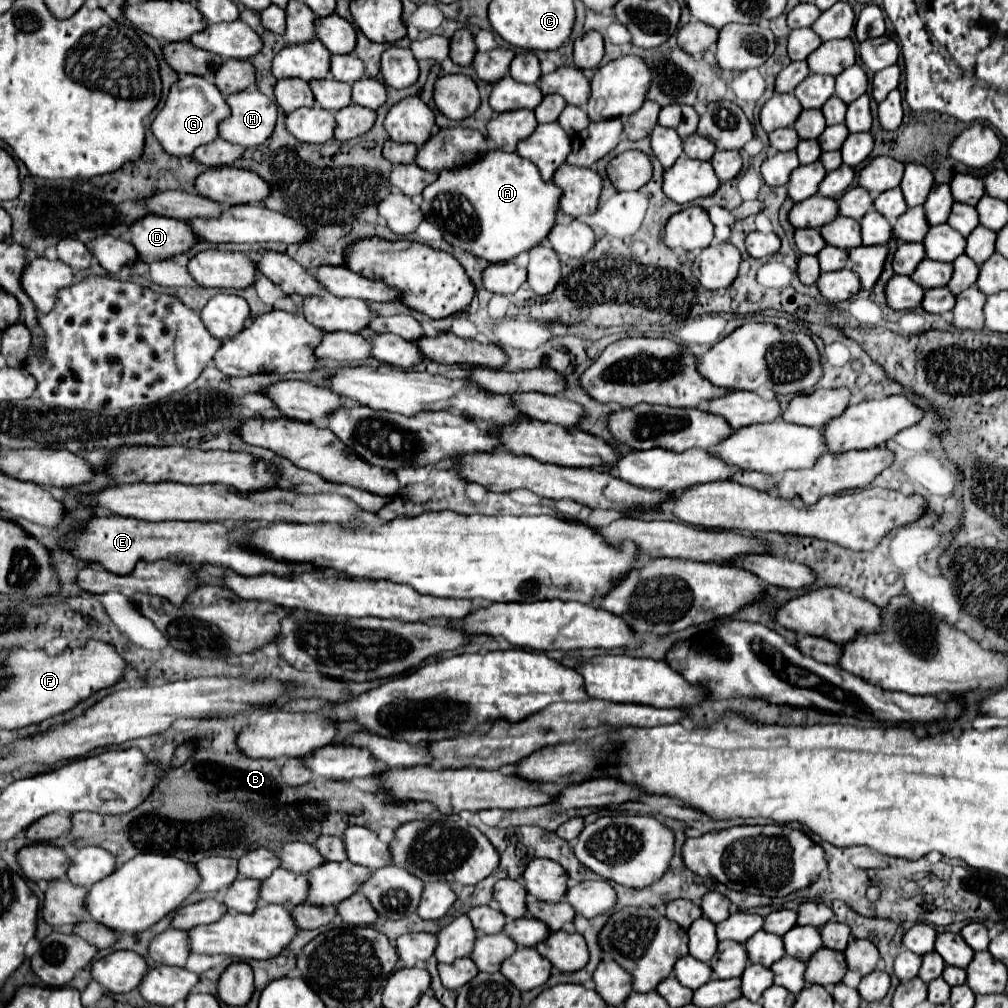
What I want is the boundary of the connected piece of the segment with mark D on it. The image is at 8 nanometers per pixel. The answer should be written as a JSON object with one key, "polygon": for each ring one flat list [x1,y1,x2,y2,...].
{"polygon":[[148,215,144,217,144,221,136,221,130,235,132,245,136,247,144,263,164,261,174,255,186,253,200,241,188,221,160,215]]}

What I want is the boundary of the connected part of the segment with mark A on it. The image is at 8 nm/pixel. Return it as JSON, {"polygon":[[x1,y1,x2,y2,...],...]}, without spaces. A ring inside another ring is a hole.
{"polygon":[[494,151,476,165,444,171,422,193,426,221,444,229,444,239,490,263,506,263,540,245,556,225,562,189,546,183,538,167,518,153]]}

